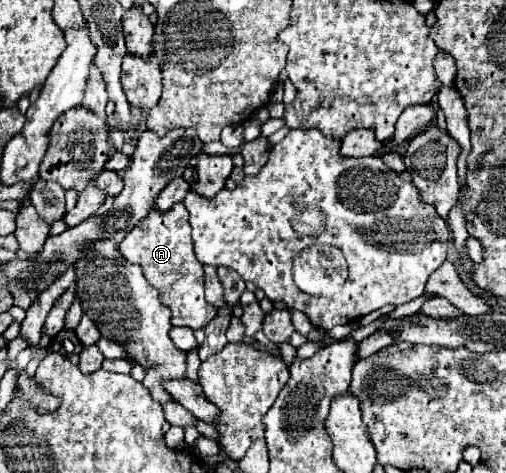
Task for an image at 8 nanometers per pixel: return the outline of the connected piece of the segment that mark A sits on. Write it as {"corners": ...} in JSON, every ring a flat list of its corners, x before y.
{"corners":[[183,202,173,204,169,212,151,210,119,244,119,252,125,260,139,264,143,274,151,286,161,292,163,304,169,306,173,312,171,324,173,326,187,326,187,328,205,328,215,316,217,310,205,302,203,298,203,264,195,258,193,240,191,240,191,226,189,226,189,212]]}

